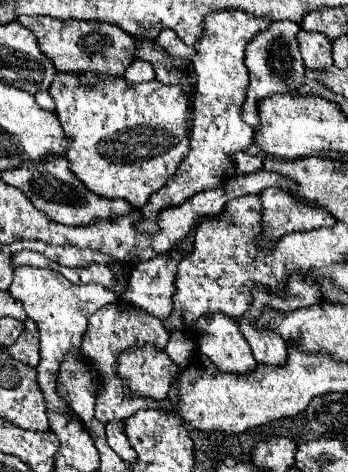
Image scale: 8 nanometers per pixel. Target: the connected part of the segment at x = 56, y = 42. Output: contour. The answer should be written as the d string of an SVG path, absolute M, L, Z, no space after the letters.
M18 17L18 23L30 29L36 39L38 47L46 57L54 59L56 69L64 73L106 73L114 77L122 77L130 61L130 35L116 25L100 23L100 21L60 21L52 17Z

